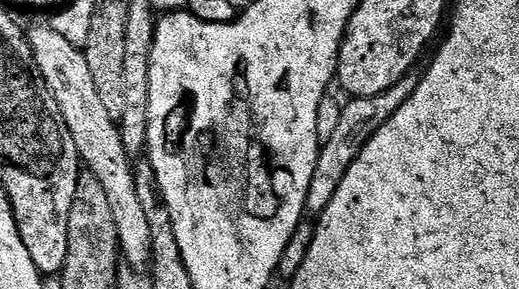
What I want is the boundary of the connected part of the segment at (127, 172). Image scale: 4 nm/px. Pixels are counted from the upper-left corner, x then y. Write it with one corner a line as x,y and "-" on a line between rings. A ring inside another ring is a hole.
49,25
29,30
27,37
32,56
38,65
38,73
42,73
46,89
50,89
54,101
58,101
62,121
66,121
66,129
70,129
70,137
74,137
81,164
101,182
106,198
110,200
114,225
118,225
123,262
136,271
147,272
152,266
150,224
138,198
138,185
134,185
134,163
123,145
117,120
106,113
104,102
101,102
101,95
94,85
94,77
83,50
71,44

